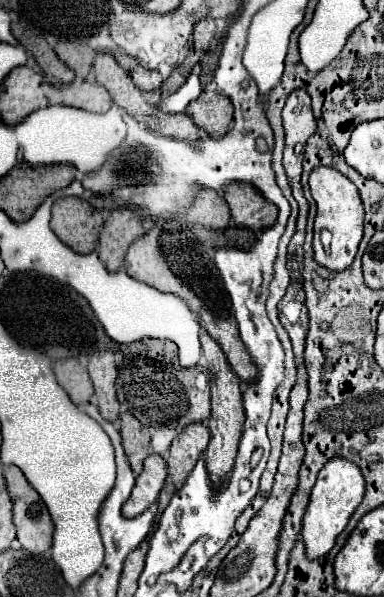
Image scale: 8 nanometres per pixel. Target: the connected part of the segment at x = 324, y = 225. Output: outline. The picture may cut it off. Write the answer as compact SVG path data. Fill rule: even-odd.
M332 167L312 169L310 189L312 189L312 197L318 205L312 241L314 261L318 265L322 265L324 269L334 271L334 273L346 271L352 265L352 259L358 251L358 245L362 239L362 229L364 229L364 207L362 207L362 201L358 197L358 189L348 177L344 177L342 173L338 173ZM322 232L324 232L323 237Z

